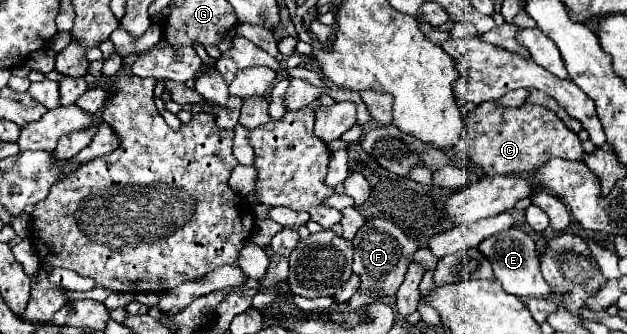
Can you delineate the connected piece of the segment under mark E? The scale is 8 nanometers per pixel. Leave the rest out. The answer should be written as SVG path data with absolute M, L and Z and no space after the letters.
M513 227L503 233L497 233L493 237L487 237L479 251L491 261L495 279L501 281L503 289L515 297L535 297L535 299L547 299L551 295L551 287L545 283L539 271L539 257L535 253L535 241L523 233L521 229Z

